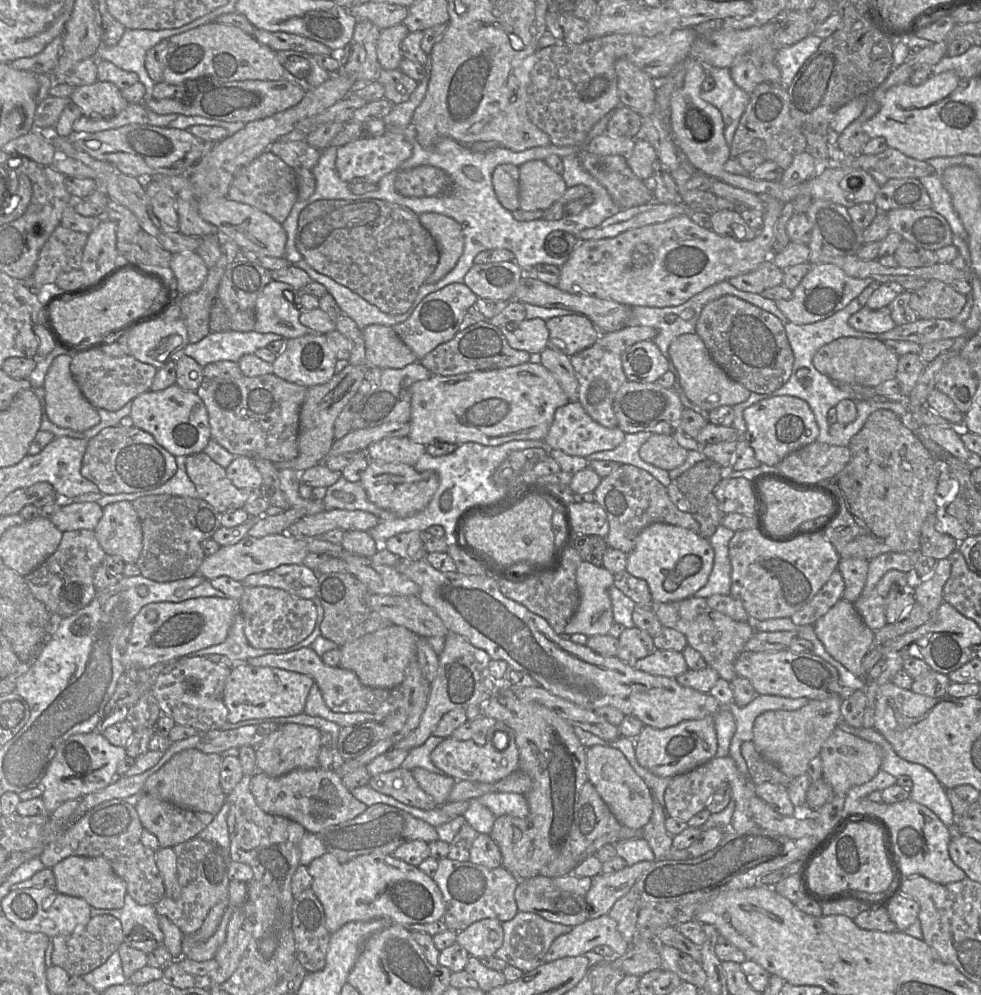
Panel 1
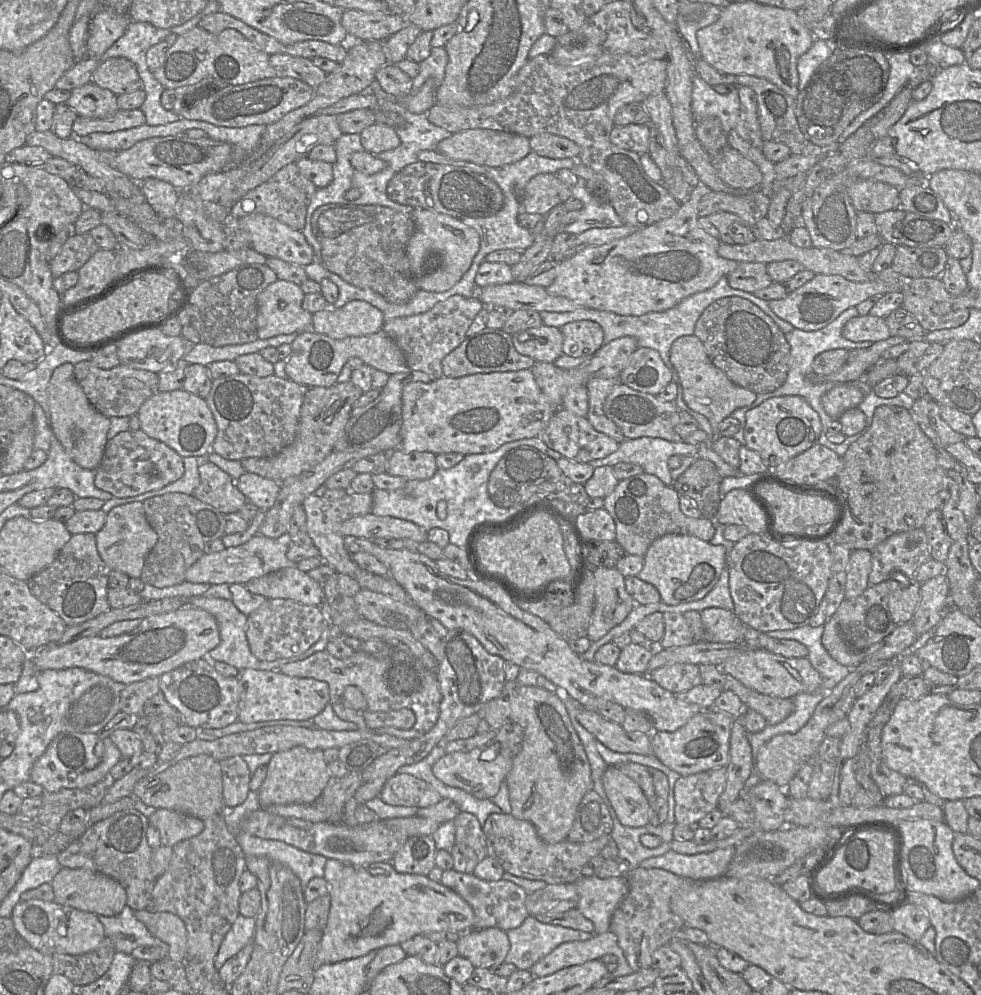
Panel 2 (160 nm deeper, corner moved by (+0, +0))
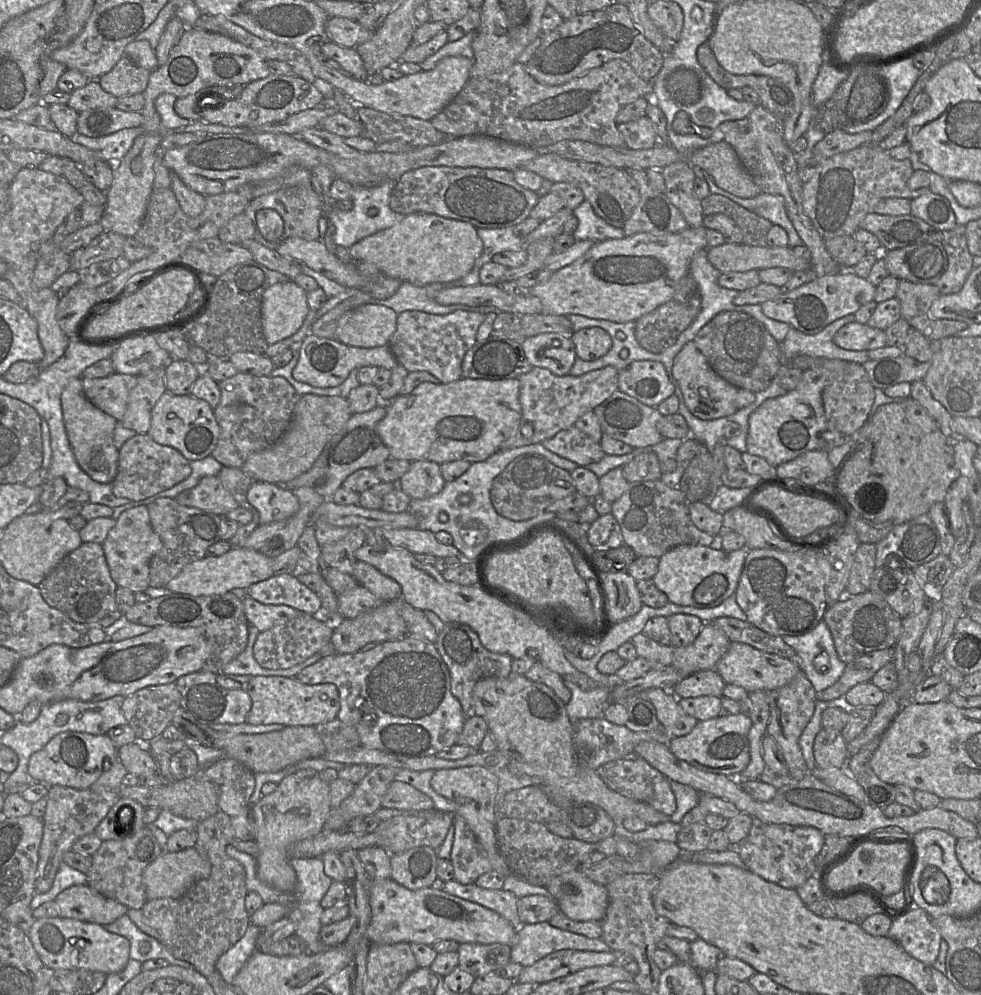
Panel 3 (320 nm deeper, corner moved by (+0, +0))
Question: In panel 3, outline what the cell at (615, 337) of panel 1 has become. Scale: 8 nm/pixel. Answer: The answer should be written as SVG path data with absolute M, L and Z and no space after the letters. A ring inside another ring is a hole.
M606 366L581 376L571 374L558 376L546 368L533 367L528 373L520 375L518 379L520 383L519 401L522 409L521 421L516 433L502 443L500 450L542 443L555 436L559 431L574 426L579 417L594 410L618 390L618 372L613 366Z

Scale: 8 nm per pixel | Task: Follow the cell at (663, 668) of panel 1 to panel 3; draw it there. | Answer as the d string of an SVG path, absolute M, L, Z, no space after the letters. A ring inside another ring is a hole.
M715 669L703 670L680 680L673 688L676 698L698 696L723 697L726 683Z

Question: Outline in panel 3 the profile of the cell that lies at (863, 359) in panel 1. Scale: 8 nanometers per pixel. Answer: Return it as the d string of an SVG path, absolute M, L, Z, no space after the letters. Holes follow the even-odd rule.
M807 369L798 385L785 394L764 400L748 418L746 451L776 467L800 454L823 447L826 417L822 390L827 384L825 369Z

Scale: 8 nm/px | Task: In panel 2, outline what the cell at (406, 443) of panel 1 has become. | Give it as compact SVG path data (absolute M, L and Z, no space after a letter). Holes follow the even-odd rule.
M397 448L387 454L387 472L407 481L430 479L437 471L436 455L432 452L404 452Z

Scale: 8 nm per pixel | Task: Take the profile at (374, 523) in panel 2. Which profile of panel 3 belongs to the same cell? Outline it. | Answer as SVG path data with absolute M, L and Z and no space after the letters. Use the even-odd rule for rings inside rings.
M417 528L381 529L387 543L394 547L402 547L413 554L432 554L436 557L461 556L453 545L439 542L435 534L429 530Z

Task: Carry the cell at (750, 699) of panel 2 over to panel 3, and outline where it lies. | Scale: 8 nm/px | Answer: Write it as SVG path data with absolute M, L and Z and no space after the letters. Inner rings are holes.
M800 670L787 684L769 691L767 695L770 710L767 734L778 744L787 763L790 778L801 779L808 770L799 746L799 738L813 716L816 692L804 672Z

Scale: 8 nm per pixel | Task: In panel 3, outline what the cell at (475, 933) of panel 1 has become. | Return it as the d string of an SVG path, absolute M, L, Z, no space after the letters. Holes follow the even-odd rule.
M461 943L457 952L459 954L458 966L476 978L508 964L511 946L501 943Z

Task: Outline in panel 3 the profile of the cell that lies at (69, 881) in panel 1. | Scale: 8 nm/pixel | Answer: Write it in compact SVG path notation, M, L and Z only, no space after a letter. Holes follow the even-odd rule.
M88 884L74 885L55 898L59 914L64 918L105 925L127 913L128 907L107 898Z

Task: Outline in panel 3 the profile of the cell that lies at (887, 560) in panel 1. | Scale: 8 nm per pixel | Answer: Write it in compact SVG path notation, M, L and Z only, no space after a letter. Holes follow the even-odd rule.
M923 514L897 525L876 544L875 568L886 565L888 556L898 556L913 569L939 555L939 532L928 514Z

